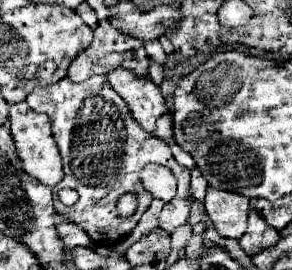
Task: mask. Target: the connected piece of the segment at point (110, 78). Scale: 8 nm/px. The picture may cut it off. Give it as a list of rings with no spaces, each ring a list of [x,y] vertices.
[[[129,69],[109,71],[105,79],[127,103],[131,115],[139,121],[139,125],[153,135],[157,117],[167,113],[167,105],[159,87],[151,79],[137,79],[137,75],[133,75]]]

